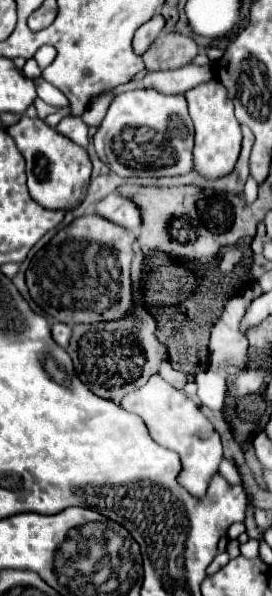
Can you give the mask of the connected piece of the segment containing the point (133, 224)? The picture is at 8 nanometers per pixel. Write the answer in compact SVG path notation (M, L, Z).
M111 192L109 196L105 196L95 212L103 218L109 218L111 222L119 224L119 226L125 226L125 228L139 228L141 226L141 208L131 200L131 198L125 198L121 196L119 192Z

